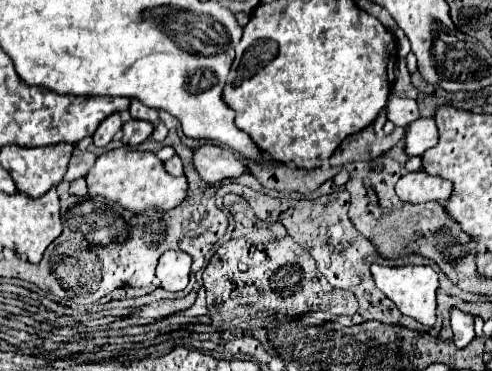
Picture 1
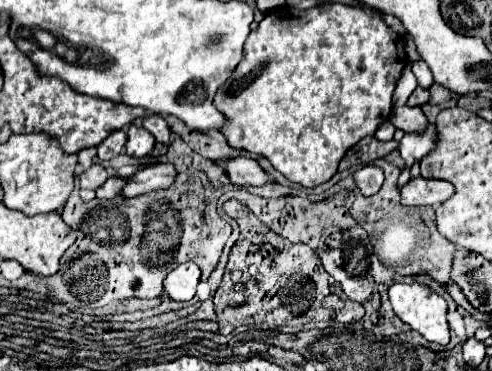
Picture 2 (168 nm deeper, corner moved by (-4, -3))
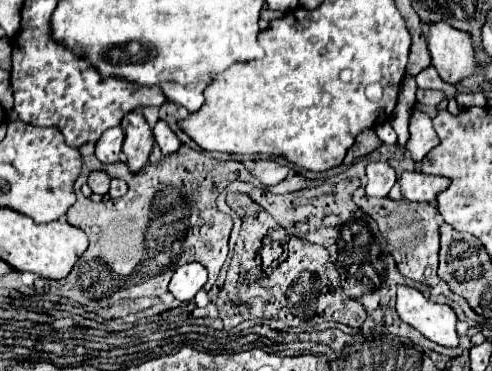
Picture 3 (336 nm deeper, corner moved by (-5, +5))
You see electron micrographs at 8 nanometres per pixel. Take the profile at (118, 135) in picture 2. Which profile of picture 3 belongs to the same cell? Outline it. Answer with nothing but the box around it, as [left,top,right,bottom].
[95,128,123,164]

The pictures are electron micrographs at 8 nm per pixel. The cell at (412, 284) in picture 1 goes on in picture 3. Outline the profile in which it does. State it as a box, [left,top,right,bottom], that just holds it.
[397,286,459,348]

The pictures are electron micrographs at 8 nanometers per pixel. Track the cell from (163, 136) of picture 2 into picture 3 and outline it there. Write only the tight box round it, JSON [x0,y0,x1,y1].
[153,120,181,156]

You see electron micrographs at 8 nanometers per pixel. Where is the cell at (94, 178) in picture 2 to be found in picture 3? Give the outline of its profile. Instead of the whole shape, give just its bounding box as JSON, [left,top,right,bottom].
[87,172,111,196]

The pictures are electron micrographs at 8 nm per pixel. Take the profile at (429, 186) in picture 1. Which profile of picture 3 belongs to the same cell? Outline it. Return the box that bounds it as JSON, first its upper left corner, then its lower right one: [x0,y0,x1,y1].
[399,172,449,202]

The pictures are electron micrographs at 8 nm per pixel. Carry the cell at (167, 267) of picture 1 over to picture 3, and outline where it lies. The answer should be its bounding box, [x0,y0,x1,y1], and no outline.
[169,262,207,302]

